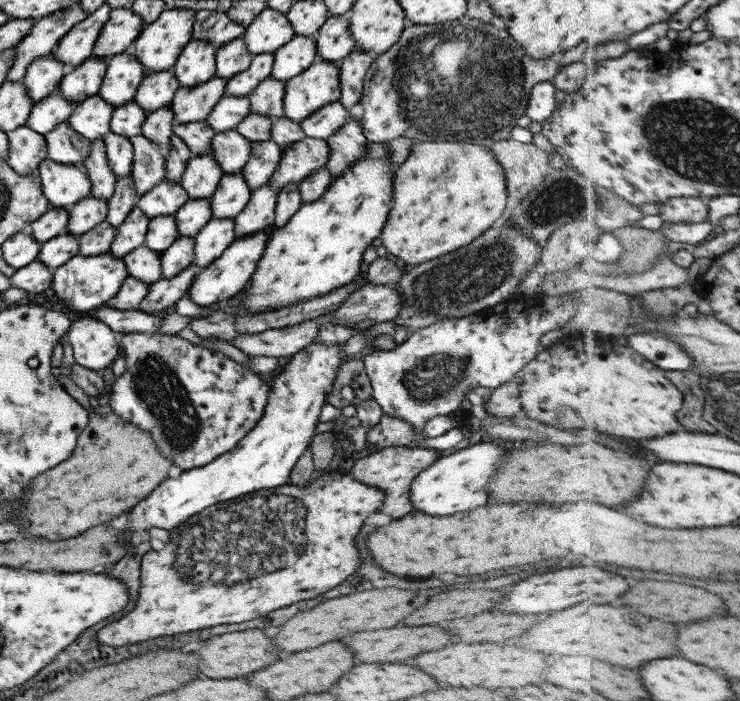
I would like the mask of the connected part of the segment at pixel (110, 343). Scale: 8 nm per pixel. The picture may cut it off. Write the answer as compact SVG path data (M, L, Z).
M73 317L64 339L71 347L73 362L92 371L107 368L119 354L115 332L95 318Z

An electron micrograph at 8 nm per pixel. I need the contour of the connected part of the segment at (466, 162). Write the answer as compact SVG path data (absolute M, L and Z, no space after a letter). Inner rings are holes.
M456 140L437 144L425 141L412 144L410 150L407 160L394 170L391 206L379 234L381 245L387 253L399 258L400 265L421 264L469 244L491 224L499 221L497 218L501 216L507 198L503 168L489 147L461 144Z

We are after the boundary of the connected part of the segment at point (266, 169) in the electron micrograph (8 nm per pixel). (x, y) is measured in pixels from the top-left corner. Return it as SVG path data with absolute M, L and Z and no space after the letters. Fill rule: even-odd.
M271 140L252 142L249 158L240 170L249 190L263 186L277 168L282 150Z

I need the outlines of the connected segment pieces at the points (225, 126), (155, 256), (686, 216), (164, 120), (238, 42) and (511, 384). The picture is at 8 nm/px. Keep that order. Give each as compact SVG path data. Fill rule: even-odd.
M224 95L205 117L205 122L217 134L217 132L234 129L249 112L246 97Z
M143 245L133 248L130 253L127 252L121 258L129 277L133 276L135 280L143 284L151 284L162 278L159 255L159 252L149 250Z
M675 197L661 206L663 223L700 223L709 220L710 205L703 197Z
M164 107L146 114L140 134L157 144L159 154L164 159L169 151L169 136L173 134L173 112Z
M235 38L215 50L215 76L229 79L249 66L253 54L247 52L241 38Z
M517 377L495 388L488 399L483 402L482 411L493 414L498 418L511 418L517 415L520 409L519 384Z

